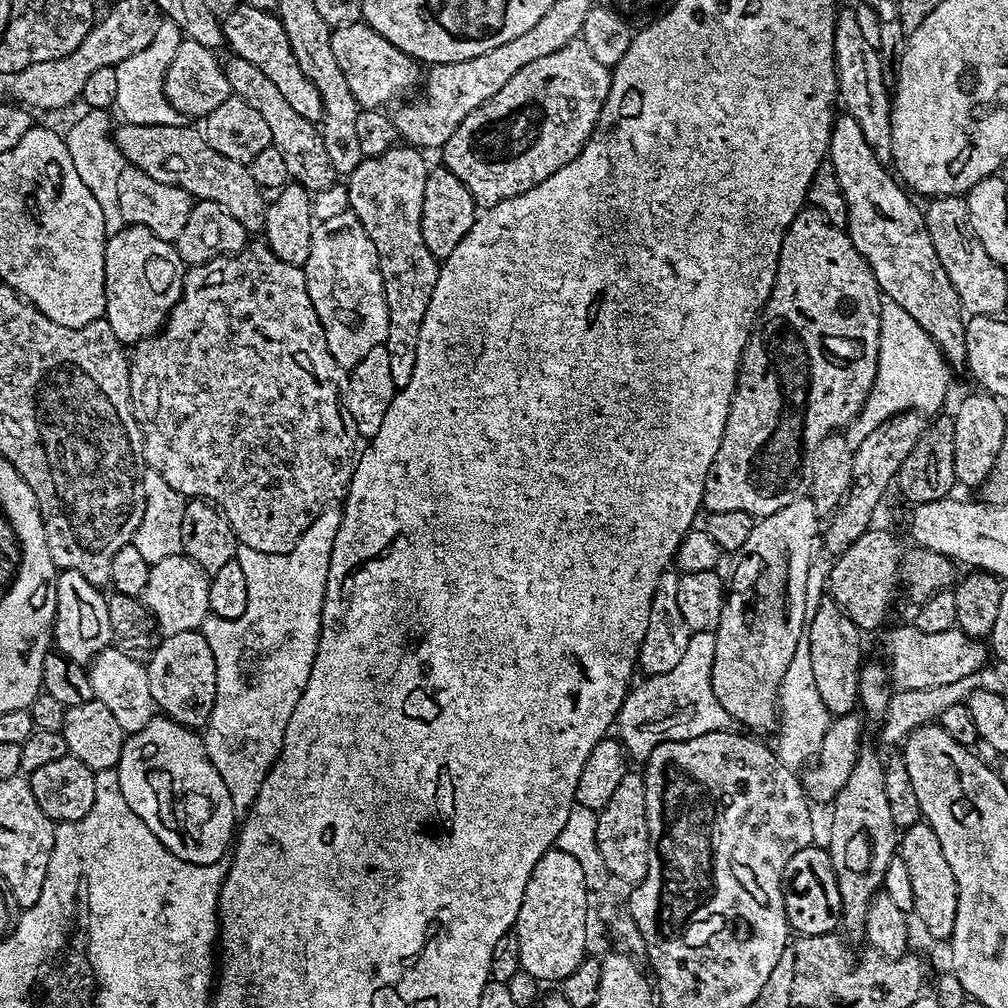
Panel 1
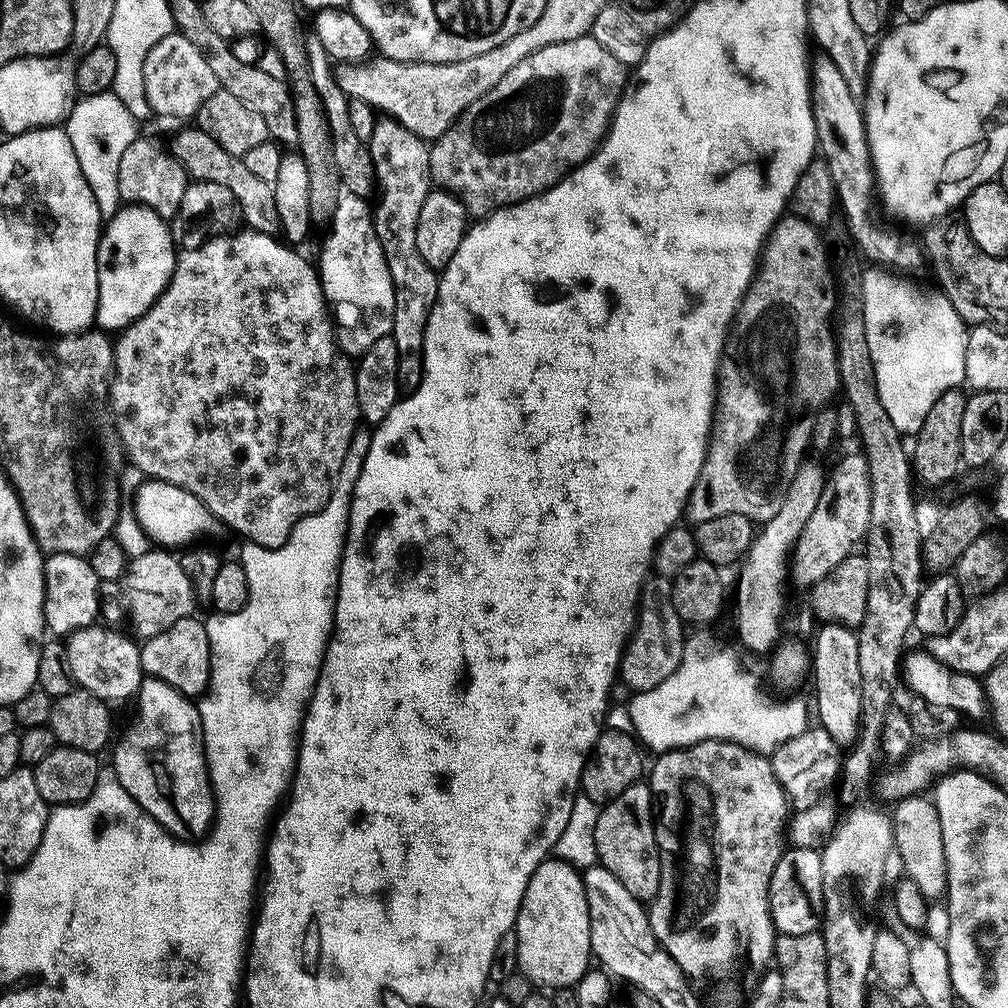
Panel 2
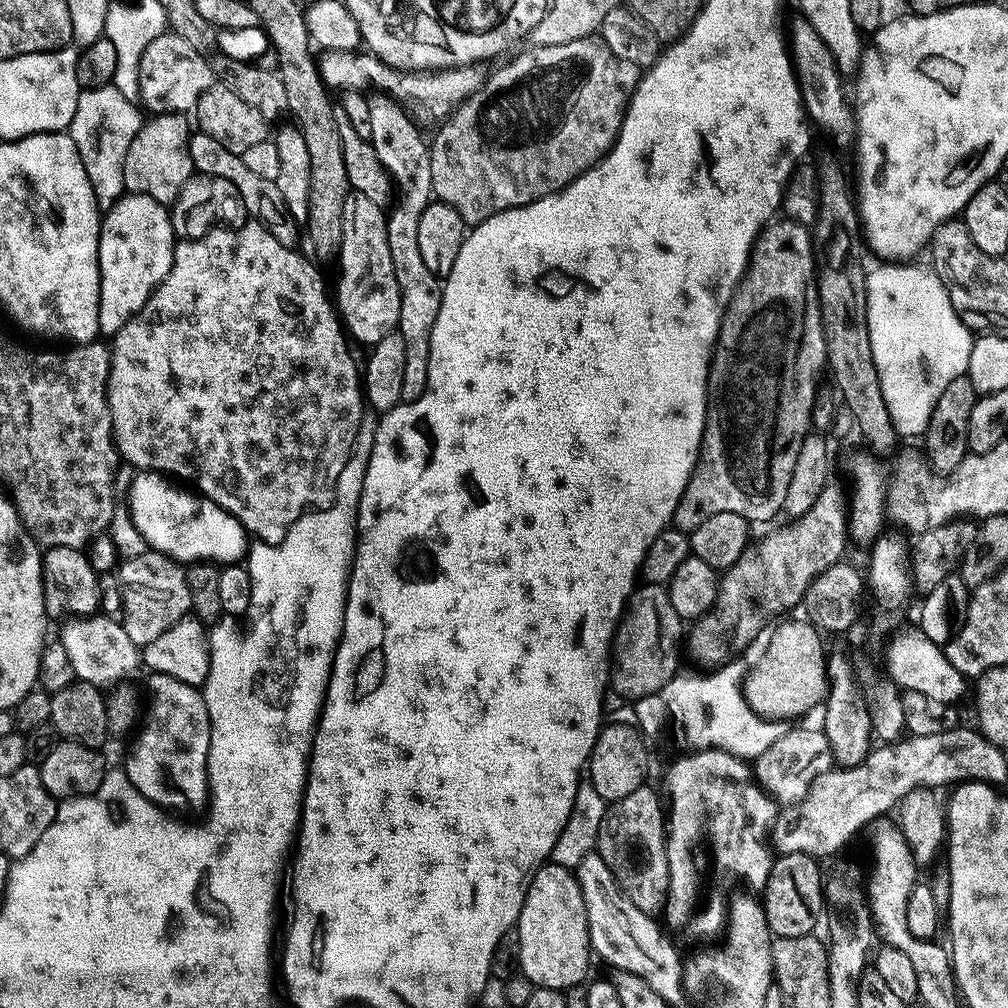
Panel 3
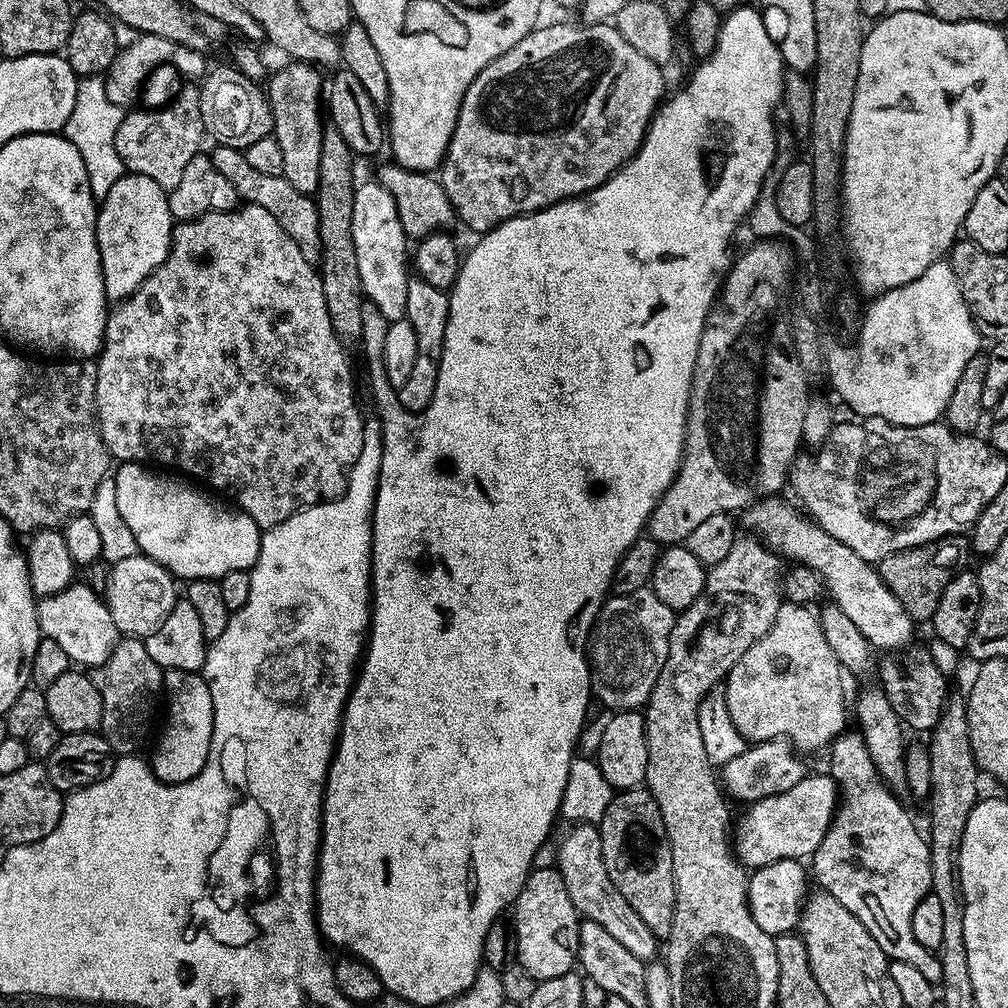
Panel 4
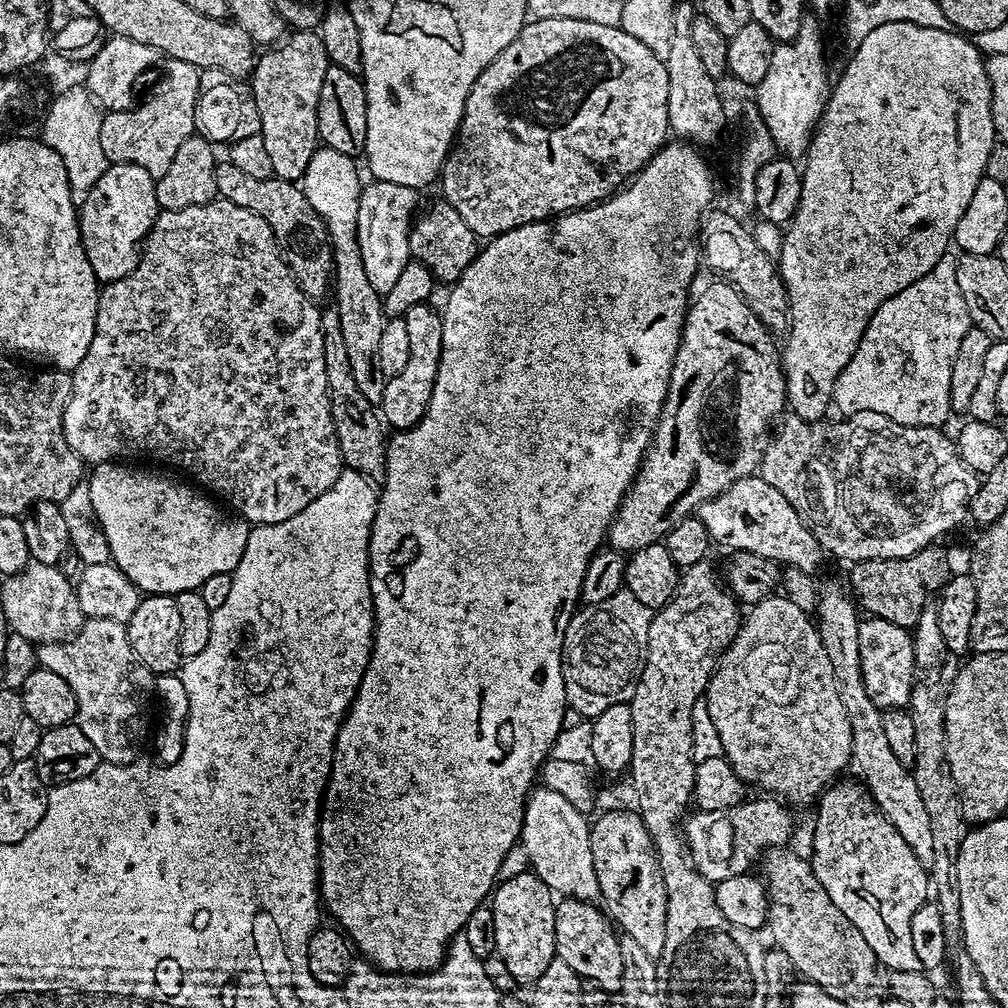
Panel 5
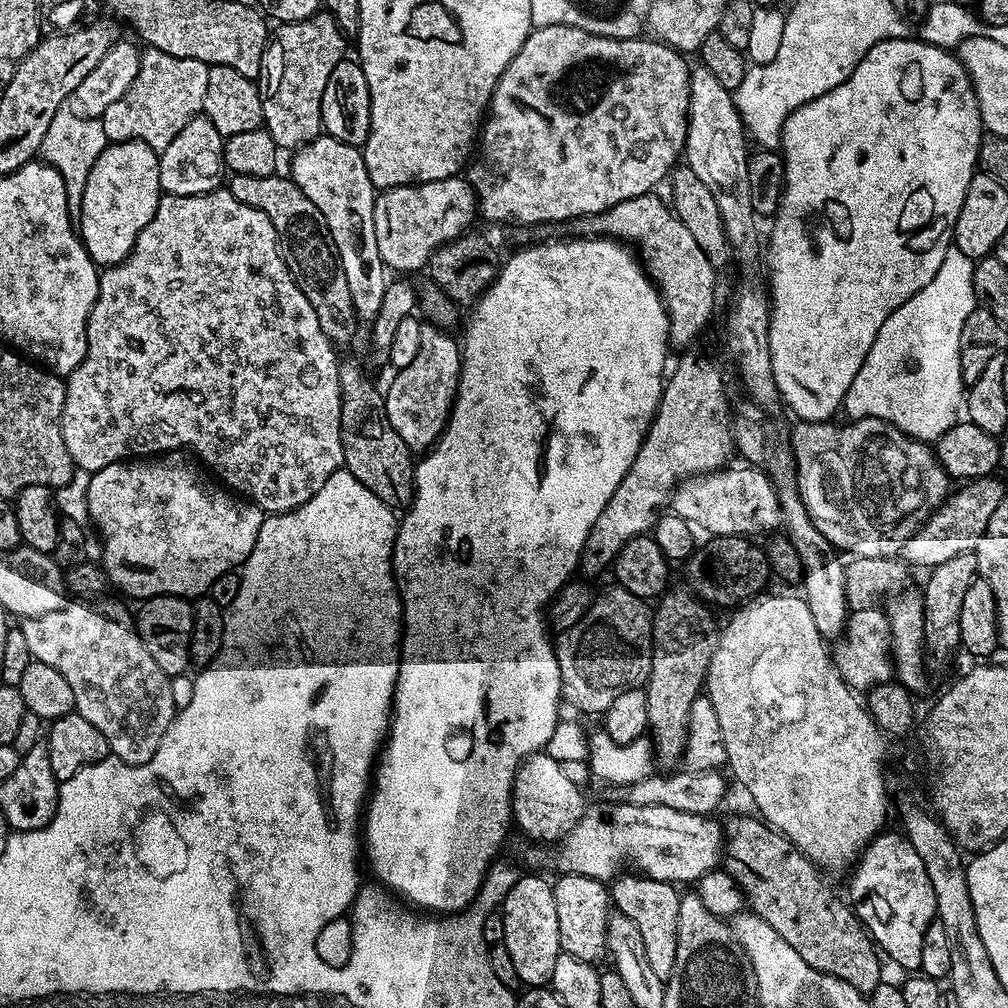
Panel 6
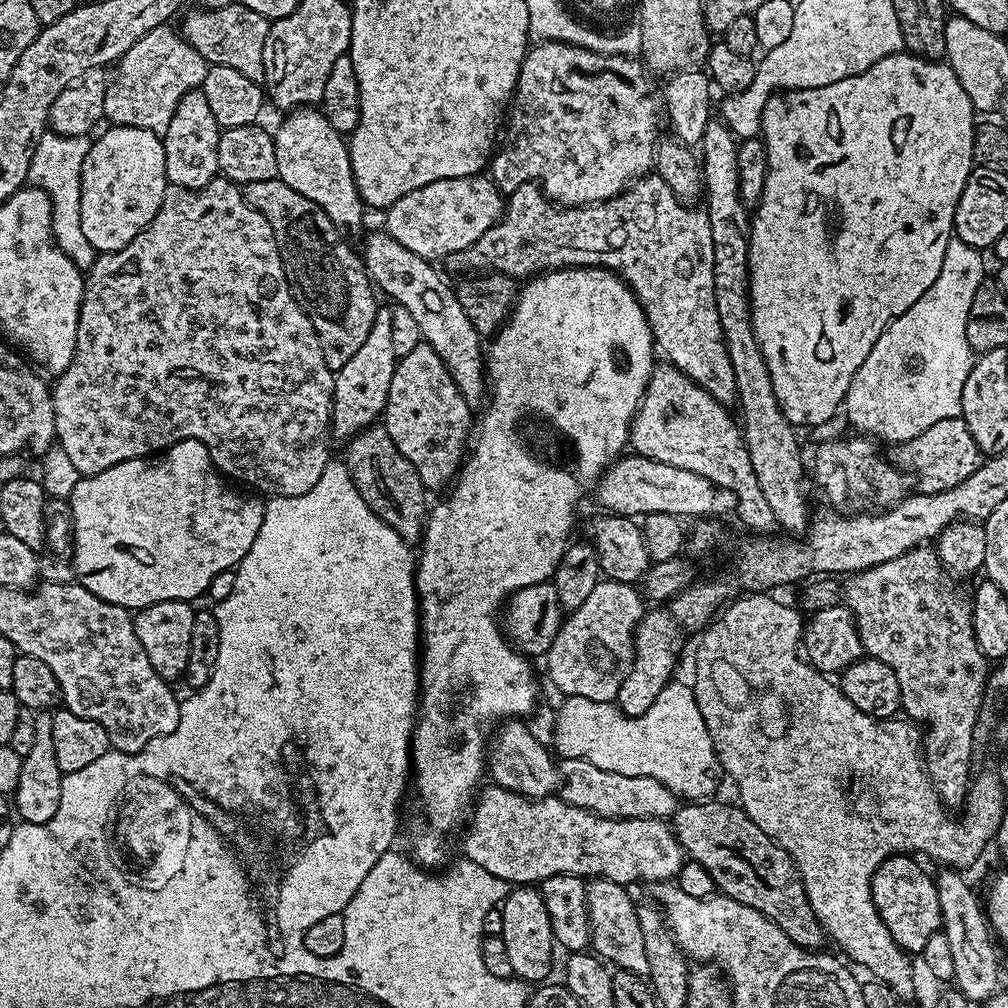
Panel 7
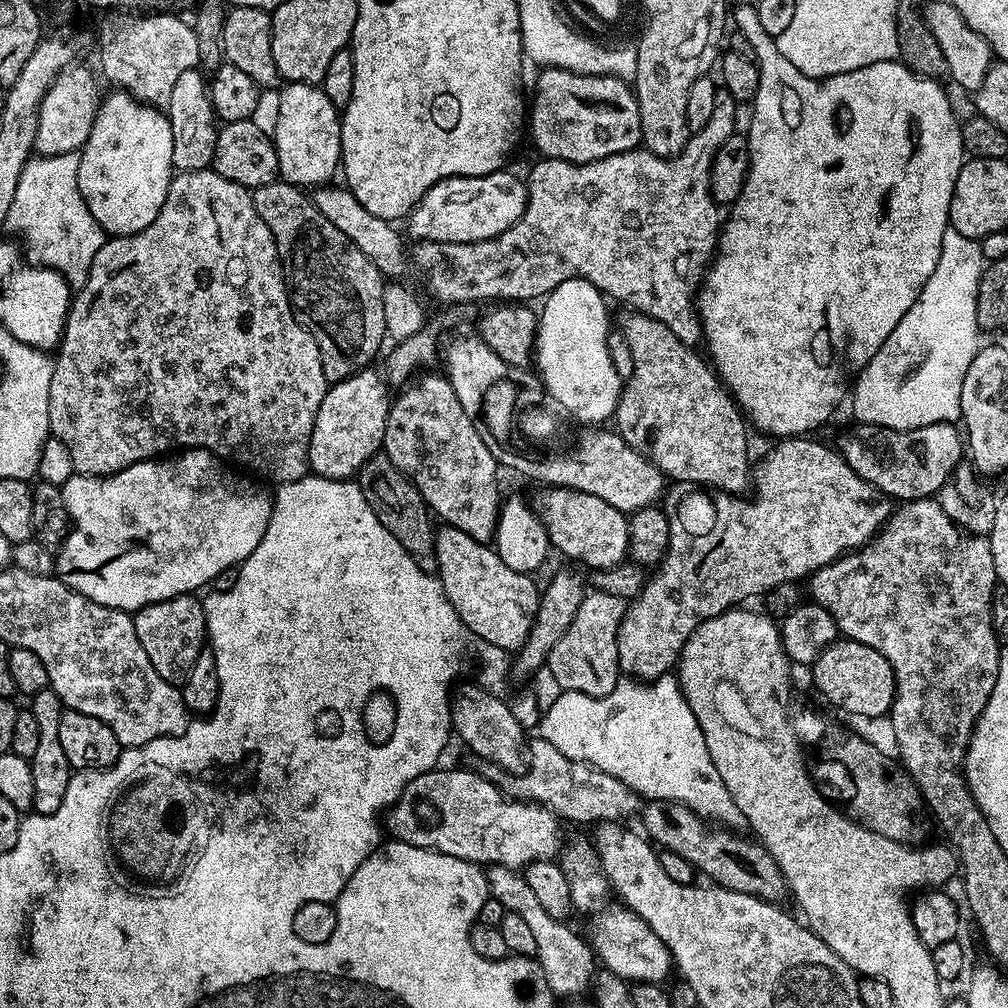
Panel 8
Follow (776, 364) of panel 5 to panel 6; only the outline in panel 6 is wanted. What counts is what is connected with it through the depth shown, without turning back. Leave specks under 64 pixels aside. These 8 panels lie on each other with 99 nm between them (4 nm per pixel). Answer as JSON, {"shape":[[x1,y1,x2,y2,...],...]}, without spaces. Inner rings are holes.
{"shape":[[684,356,681,358,676,373,667,377,664,391,660,394,660,407,656,409,656,414,644,434,644,440,640,444,630,470,626,470,622,482,618,482,618,490,610,494,610,502,606,502,602,514,598,514,598,522,594,522,594,526,586,534,578,565,579,575,584,575,581,577,592,578,588,576,598,575,607,564,609,567,615,561,617,553,626,542,630,542,636,536,651,533,656,527,657,516,665,511,672,492,681,480,687,480,689,476,703,476,706,472,719,472,729,463,728,455,733,455,734,452,731,431,720,432,720,424,716,420,700,420,700,412,719,410,719,396,723,392,724,384,720,381,720,376,716,373,710,357]]}

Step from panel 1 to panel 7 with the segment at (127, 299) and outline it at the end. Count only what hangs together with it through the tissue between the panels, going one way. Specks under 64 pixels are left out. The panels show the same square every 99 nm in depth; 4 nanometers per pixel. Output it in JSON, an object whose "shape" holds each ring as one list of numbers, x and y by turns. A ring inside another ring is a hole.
{"shape":[[108,126,105,129,100,137,92,140,90,150,86,154,86,162,82,162,82,182,80,183,82,230,97,254,117,252,130,246,130,242,138,238,138,234,154,218,154,214,158,214,164,191,170,187,166,174,164,141,157,133,150,130,138,130,134,126,121,128]]}

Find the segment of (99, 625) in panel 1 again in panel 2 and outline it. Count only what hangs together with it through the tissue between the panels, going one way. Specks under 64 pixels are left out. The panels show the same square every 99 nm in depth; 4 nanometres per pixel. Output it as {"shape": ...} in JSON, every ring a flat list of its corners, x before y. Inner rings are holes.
{"shape":[[51,554,44,561,44,623,56,638,68,638,74,632,91,628,100,616,102,581,96,577,85,557]]}

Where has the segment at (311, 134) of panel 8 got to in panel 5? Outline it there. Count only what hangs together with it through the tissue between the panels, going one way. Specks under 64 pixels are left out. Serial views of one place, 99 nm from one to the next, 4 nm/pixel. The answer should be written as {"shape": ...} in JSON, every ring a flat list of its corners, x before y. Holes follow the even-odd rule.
{"shape":[[319,147,307,163,306,174,300,181,304,189,307,201,324,220,328,230,328,240,332,243,332,270,334,273,334,307,339,315,339,323,342,325,343,339,346,341,347,357,350,358,351,369,354,372,355,383,358,390,372,405,379,406,382,402,382,394,386,394,386,382,388,377,382,374,378,366,378,349,382,343,382,330,384,329,384,301,381,293,374,290,371,280,366,276,366,266,362,264,362,250,358,238,358,206,362,191,362,179,358,174,357,161,341,151,333,148]]}

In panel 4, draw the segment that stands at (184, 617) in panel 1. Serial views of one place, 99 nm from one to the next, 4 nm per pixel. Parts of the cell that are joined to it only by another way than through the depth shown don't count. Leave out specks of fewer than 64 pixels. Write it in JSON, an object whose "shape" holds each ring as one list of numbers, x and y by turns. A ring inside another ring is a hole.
{"shape":[[143,554,122,558,122,562,111,565,107,570,108,581,104,584,104,592,102,588,102,599,108,605,108,613,117,633,128,638,148,636,176,604,177,581,172,573,165,571,162,565]]}

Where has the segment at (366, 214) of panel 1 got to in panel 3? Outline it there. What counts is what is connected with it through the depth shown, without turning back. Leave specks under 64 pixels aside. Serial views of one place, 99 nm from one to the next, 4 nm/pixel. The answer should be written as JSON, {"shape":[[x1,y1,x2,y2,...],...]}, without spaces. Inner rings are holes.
{"shape":[[383,90,377,91,375,94,368,96,368,105,370,106,370,140,374,146,374,154,378,154,380,164,387,169,389,175,395,182,395,185,398,187,399,193,400,190,402,192,400,206,394,209,393,212,389,211,386,219,388,221,388,241,390,242,390,262,392,263,392,269,394,270,394,278,398,278,398,290,400,291,400,323,398,325,398,331,402,340,406,342,406,371,402,373,402,394,400,395,400,399,404,402,411,402,417,400,426,390,426,386,428,385,428,375,430,374,430,336,434,330,434,322,438,318,438,310,442,306,442,294,444,293,444,289,438,277,434,274,430,274,430,270,426,266,426,262,422,262,422,254,418,251,418,222,422,218,422,210,426,210,426,206,433,203,434,200,432,179,430,178,430,144,426,139,426,136,424,140,424,136,420,133,415,122,408,117,407,110,399,103,403,104,395,95,389,94]]}

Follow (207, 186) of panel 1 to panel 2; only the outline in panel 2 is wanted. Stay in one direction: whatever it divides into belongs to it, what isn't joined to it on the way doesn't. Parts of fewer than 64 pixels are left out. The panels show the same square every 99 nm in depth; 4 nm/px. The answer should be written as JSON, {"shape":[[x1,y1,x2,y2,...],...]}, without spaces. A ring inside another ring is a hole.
{"shape":[[195,126,184,128,172,140,171,155,184,168,193,181,205,180,214,182,217,189,228,188,230,195,236,199,236,204,242,211,248,212,247,227,252,230,271,233,277,227,279,220,274,206,272,185,261,182,255,174,248,169,243,158,234,154,226,154,210,134]]}

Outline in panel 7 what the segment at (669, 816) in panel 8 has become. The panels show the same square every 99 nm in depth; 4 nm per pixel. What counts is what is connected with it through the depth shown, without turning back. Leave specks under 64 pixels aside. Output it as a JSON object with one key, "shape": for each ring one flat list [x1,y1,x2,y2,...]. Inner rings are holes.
{"shape":[[708,798,703,802,684,802,677,807,670,823,687,859,706,866,719,895,758,910,798,946,819,949,826,933,810,906,810,898,806,898,790,854,762,834,743,808,732,804,723,804,720,798]]}

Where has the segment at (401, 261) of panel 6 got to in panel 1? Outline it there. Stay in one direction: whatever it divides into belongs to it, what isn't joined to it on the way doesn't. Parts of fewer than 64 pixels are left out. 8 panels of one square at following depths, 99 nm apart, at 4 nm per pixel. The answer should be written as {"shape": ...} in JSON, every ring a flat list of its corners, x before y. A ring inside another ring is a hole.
{"shape":[[350,210,336,212,324,221,317,223,312,230,310,242,310,258,302,266,306,278,306,290,310,290,310,302,314,302,314,310,318,314,318,322,322,322,322,330,326,334,326,346,330,354,334,354,334,362,338,362,346,370,351,370,374,350,374,346,383,344,388,333,388,311,386,310,386,294,382,286,382,274,378,266,378,250,374,250,374,242,370,242,370,234,358,222,358,218]]}

